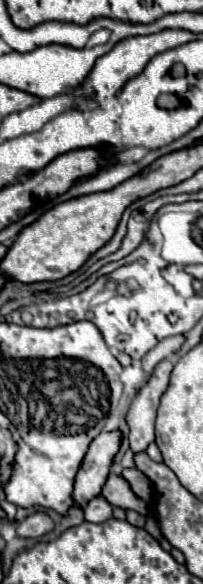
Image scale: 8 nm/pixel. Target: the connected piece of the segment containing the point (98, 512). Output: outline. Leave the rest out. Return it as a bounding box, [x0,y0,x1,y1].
[85,495,113,523]

